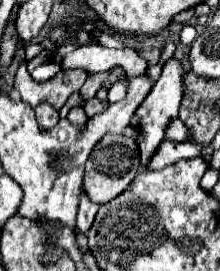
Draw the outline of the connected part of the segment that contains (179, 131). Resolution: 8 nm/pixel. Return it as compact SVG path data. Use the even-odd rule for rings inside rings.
M176 120L174 124L170 124L170 128L166 128L166 140L174 140L174 142L186 142L188 140L188 130L182 124L182 120Z

